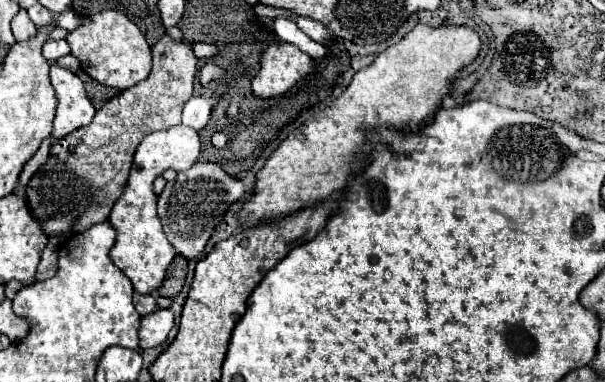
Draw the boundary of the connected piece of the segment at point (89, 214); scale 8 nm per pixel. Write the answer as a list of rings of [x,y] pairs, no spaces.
[[[162,35],[156,41],[156,45],[152,47],[152,59],[154,59],[154,65],[152,65],[148,79],[140,81],[138,85],[134,85],[134,87],[122,91],[120,95],[112,97],[110,101],[106,101],[104,107],[96,111],[90,125],[80,127],[80,129],[68,133],[64,139],[58,139],[50,145],[48,161],[44,165],[40,165],[40,169],[34,173],[34,177],[30,179],[30,183],[26,187],[28,205],[38,219],[48,219],[54,215],[72,215],[74,217],[74,225],[72,225],[74,233],[82,233],[88,227],[106,221],[110,217],[112,205],[116,203],[116,199],[122,195],[122,191],[126,187],[132,159],[134,159],[134,153],[136,153],[138,145],[142,143],[142,139],[154,131],[170,129],[180,123],[182,107],[192,97],[192,83],[194,83],[198,59],[194,57],[190,45],[186,45],[184,41],[176,43],[168,35]]]

